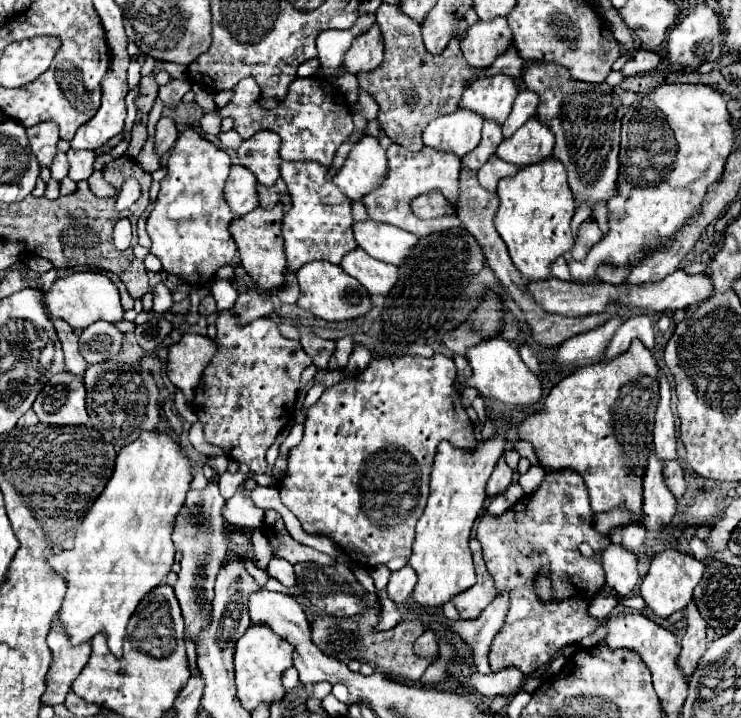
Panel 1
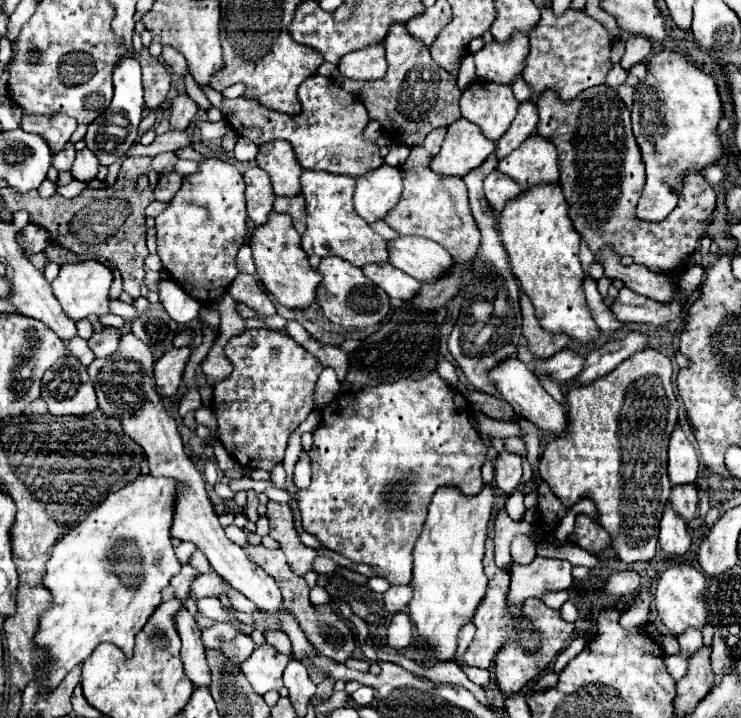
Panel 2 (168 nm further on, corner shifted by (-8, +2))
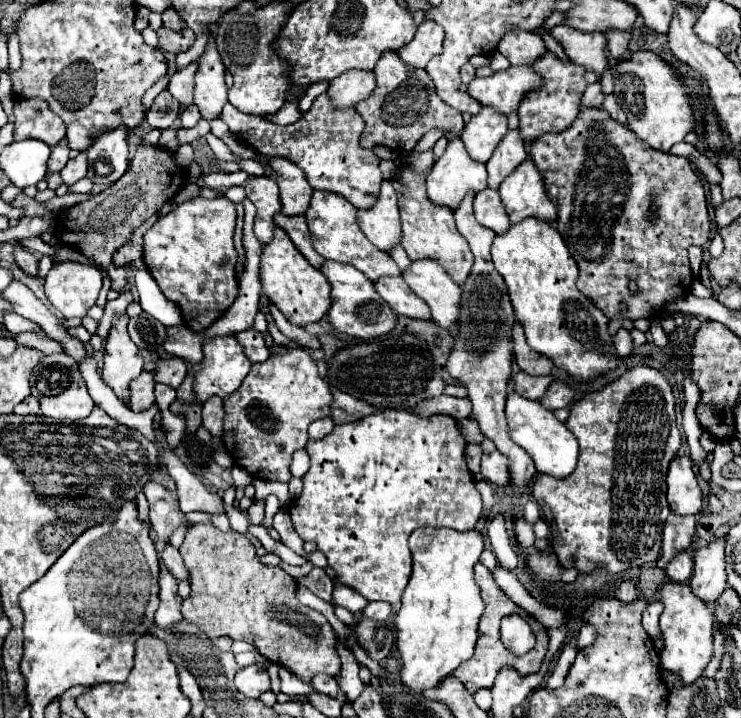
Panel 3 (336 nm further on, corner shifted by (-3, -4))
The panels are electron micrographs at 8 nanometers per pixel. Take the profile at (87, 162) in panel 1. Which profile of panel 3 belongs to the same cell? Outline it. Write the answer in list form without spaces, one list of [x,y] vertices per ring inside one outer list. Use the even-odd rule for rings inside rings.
[[[79,152],[75,158],[71,158],[65,168],[61,170],[61,178],[65,184],[75,184],[77,180],[85,178],[87,176],[87,154],[85,152]]]

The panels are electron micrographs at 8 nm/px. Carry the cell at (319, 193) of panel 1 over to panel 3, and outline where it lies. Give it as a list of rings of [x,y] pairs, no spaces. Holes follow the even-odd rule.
[[[315,190],[311,198],[311,206],[307,210],[307,224],[313,240],[313,248],[325,258],[325,260],[335,260],[343,264],[351,264],[357,270],[361,270],[371,282],[377,282],[383,276],[399,276],[401,270],[393,262],[389,254],[383,254],[377,246],[371,246],[363,230],[359,228],[357,222],[357,210],[345,200],[335,194],[327,194],[323,190]]]

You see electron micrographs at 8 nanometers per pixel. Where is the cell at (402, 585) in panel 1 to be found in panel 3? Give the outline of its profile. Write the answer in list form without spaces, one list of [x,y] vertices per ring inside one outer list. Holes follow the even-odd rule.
[[[369,602],[361,614],[363,614],[363,618],[381,622],[381,620],[387,620],[389,618],[391,606],[387,606],[387,602]]]

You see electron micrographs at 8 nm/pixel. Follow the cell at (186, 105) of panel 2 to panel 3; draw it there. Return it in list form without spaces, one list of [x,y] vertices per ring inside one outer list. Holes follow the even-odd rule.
[[[193,60],[189,66],[177,70],[173,76],[171,76],[171,82],[167,86],[167,90],[181,102],[183,108],[191,106],[193,104],[193,86],[195,86],[195,72],[199,68],[199,62]]]

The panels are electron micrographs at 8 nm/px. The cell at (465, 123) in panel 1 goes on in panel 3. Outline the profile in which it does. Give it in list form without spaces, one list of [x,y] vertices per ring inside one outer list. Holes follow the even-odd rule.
[[[453,138],[449,142],[445,154],[437,160],[431,174],[427,176],[427,196],[429,196],[429,200],[433,204],[457,210],[461,200],[469,192],[479,194],[485,188],[487,188],[487,170],[485,170],[485,166],[479,166],[479,162],[471,162],[471,158],[467,158],[467,150],[465,150],[463,142],[459,138]]]

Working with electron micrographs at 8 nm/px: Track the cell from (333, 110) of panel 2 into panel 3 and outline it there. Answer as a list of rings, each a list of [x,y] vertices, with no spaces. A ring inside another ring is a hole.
[[[321,94],[315,98],[311,110],[289,126],[277,126],[273,122],[267,122],[263,116],[243,114],[231,104],[223,108],[221,120],[229,126],[231,134],[241,144],[257,150],[263,156],[281,156],[297,164],[315,190],[339,194],[359,210],[369,210],[375,204],[383,176],[379,170],[379,158],[373,156],[371,150],[363,150],[359,146],[359,136],[365,122],[355,108],[335,110],[327,94]]]

